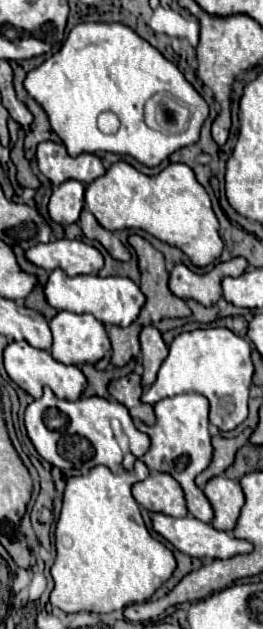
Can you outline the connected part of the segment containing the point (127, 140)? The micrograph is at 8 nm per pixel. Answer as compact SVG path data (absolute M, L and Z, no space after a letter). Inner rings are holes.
M124 23L76 25L62 49L26 75L24 87L46 111L50 127L62 139L72 157L80 153L108 151L130 155L146 167L156 167L178 149L194 145L200 137L200 127L208 117L208 103L186 81L180 69ZM154 93L172 93L192 107L192 119L186 131L164 135L152 131L144 123L144 103ZM102 111L112 111L120 117L120 129L116 133L104 135L98 129L96 121Z

